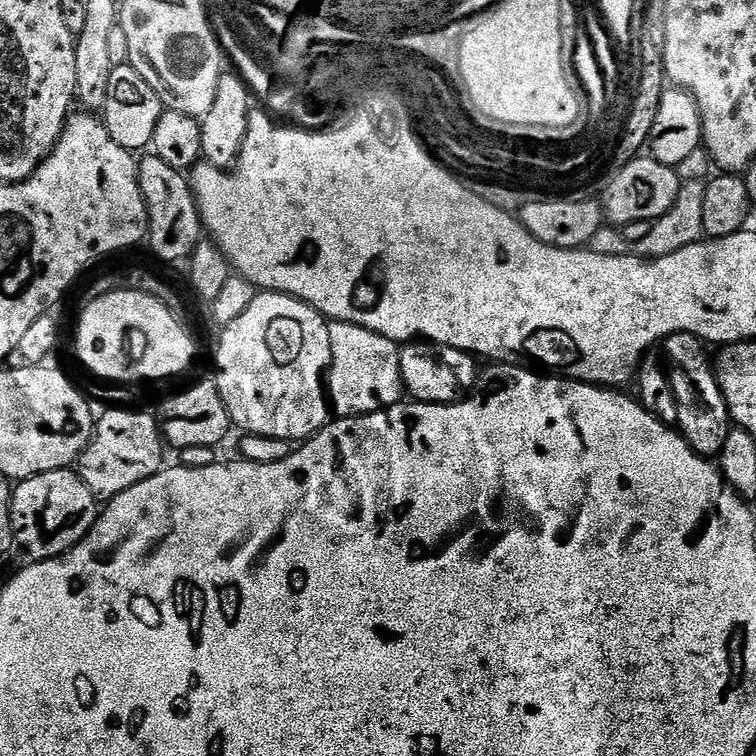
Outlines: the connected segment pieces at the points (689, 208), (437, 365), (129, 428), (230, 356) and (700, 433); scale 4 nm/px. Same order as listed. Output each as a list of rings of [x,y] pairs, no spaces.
[[[692,180],[689,184],[688,181],[681,183],[680,193],[674,202],[674,206],[670,206],[670,210],[666,210],[666,214],[662,214],[657,220],[652,221],[650,234],[644,235],[639,242],[632,244],[625,238],[619,227],[602,226],[598,230],[598,234],[594,234],[590,245],[591,251],[603,256],[626,256],[631,253],[633,256],[640,257],[641,260],[657,260],[663,256],[674,254],[686,246],[696,244],[704,236],[702,206],[705,199],[704,184],[701,181]]]
[[[409,342],[400,348],[400,373],[404,391],[421,404],[454,404],[465,399],[478,379],[477,361],[471,352],[463,352],[448,344]]]
[[[112,408],[99,413],[94,424],[92,441],[84,448],[78,461],[82,482],[90,486],[98,498],[115,498],[126,490],[155,478],[165,467],[166,441],[160,431],[157,417],[148,412],[127,412],[124,408]]]
[[[261,291],[252,299],[250,306],[246,306],[245,312],[239,318],[234,318],[234,322],[223,325],[220,336],[220,345],[216,348],[216,389],[222,398],[222,402],[228,411],[228,419],[233,425],[236,424],[241,429],[241,433],[250,436],[265,436],[266,438],[282,438],[289,442],[303,442],[310,436],[315,436],[325,424],[330,420],[330,401],[326,391],[326,377],[328,369],[332,366],[332,355],[330,354],[330,330],[329,321],[321,312],[314,310],[306,302],[295,300],[293,296],[284,296],[280,292]]]
[[[679,332],[667,336],[662,342],[663,348],[669,384],[677,402],[675,427],[684,441],[695,450],[697,456],[719,457],[728,433],[732,431],[734,425],[720,383],[716,380],[714,364],[710,356],[708,360],[709,349],[705,341],[699,340],[693,332]]]

